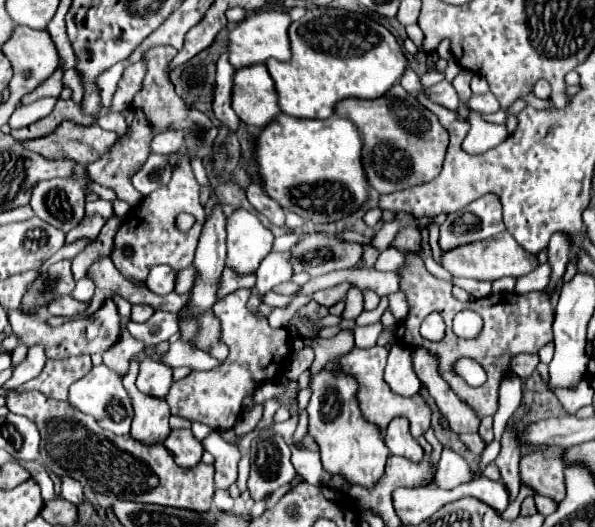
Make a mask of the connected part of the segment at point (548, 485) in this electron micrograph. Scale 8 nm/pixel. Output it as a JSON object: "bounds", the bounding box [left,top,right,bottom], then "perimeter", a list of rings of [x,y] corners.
{"bounds":[520,447,566,503],"perimeter":[[[550,447],[546,455],[542,451],[530,451],[520,461],[520,477],[522,481],[532,487],[538,495],[550,497],[552,501],[560,503],[566,493],[564,485],[564,465],[560,463],[560,455],[564,449]]]}

